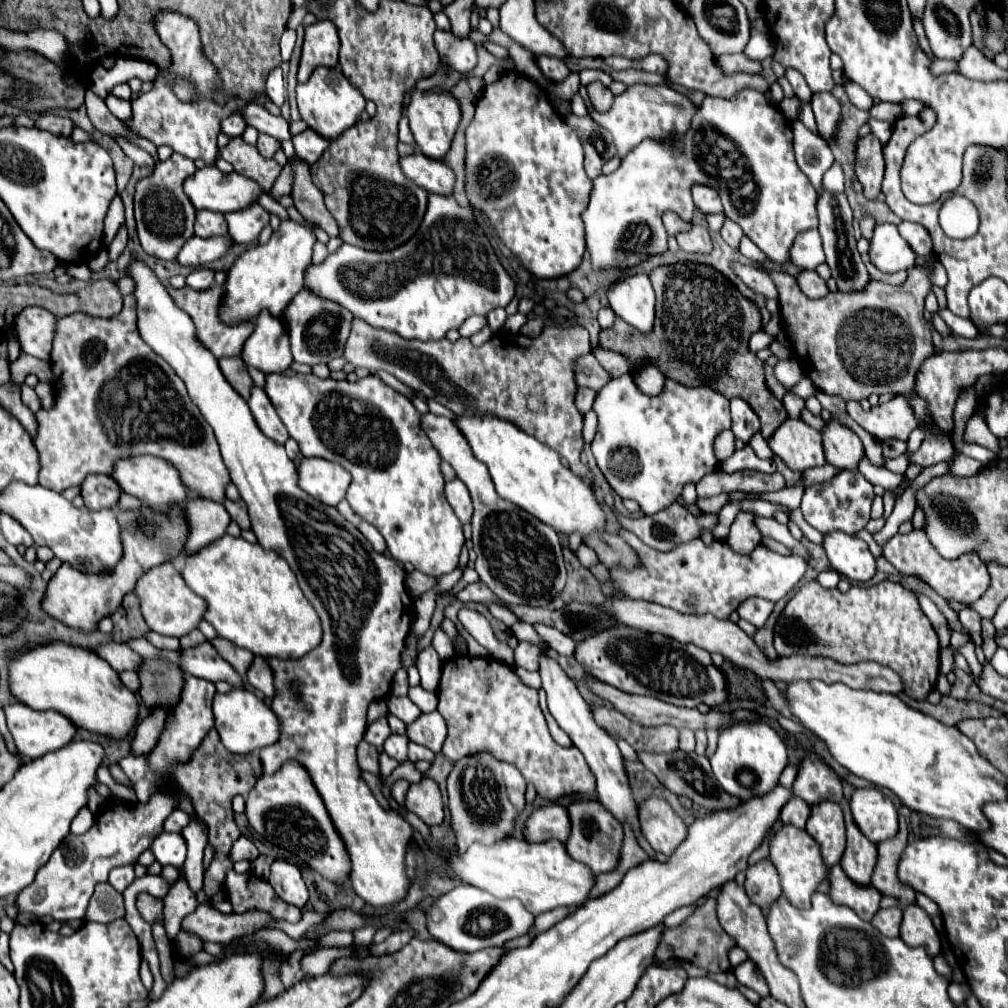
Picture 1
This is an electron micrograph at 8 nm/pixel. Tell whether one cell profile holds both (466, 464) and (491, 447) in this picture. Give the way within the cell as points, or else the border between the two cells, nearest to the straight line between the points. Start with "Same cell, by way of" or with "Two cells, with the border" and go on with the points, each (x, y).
Two cells, with the border (462, 434), (462, 437), (465, 437), (466, 441), (469, 442), (474, 457), (477, 457), (478, 461), (485, 464), (492, 481)

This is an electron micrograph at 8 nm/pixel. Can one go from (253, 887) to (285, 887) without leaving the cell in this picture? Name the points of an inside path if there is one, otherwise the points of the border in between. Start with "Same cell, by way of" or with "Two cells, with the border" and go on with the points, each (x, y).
Two cells, with the border (268, 880), (269, 884), (273, 887), (274, 893), (277, 893), (277, 896), (282, 898), (282, 901), (303, 909)

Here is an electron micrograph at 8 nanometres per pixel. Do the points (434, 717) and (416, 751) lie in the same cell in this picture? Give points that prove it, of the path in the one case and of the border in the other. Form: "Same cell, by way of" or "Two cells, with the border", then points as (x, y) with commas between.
Two cells, with the border (410, 741), (417, 744), (421, 744), (421, 746), (426, 746), (429, 750), (431, 750), (431, 752), (434, 752), (436, 755)

